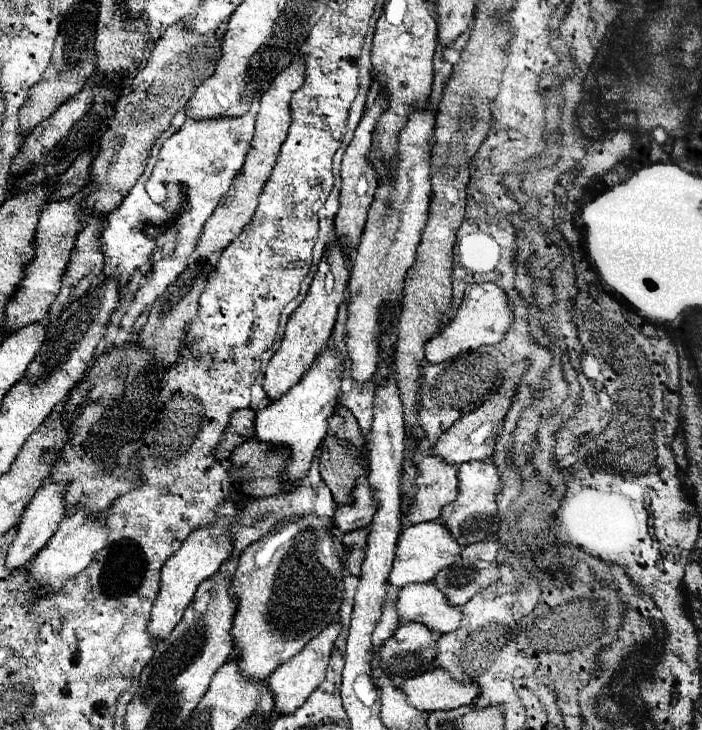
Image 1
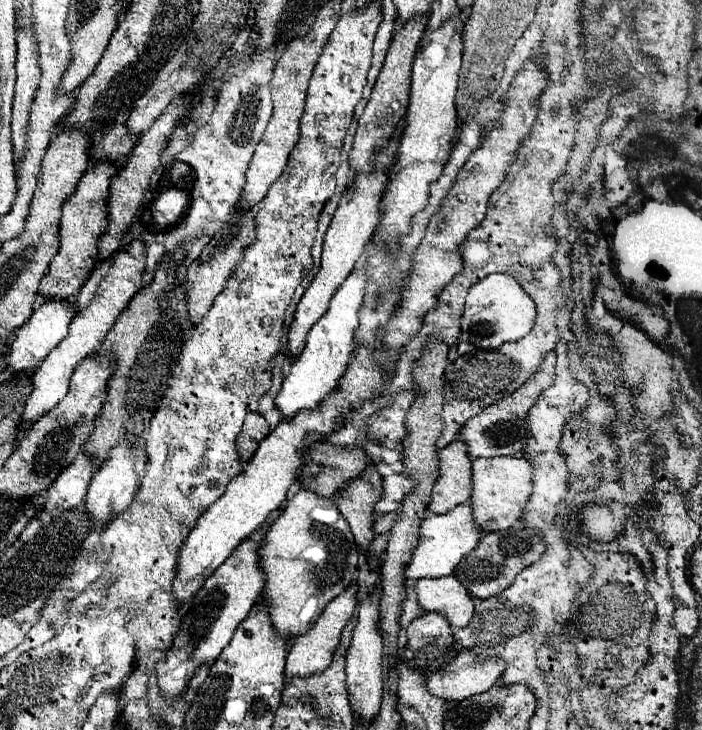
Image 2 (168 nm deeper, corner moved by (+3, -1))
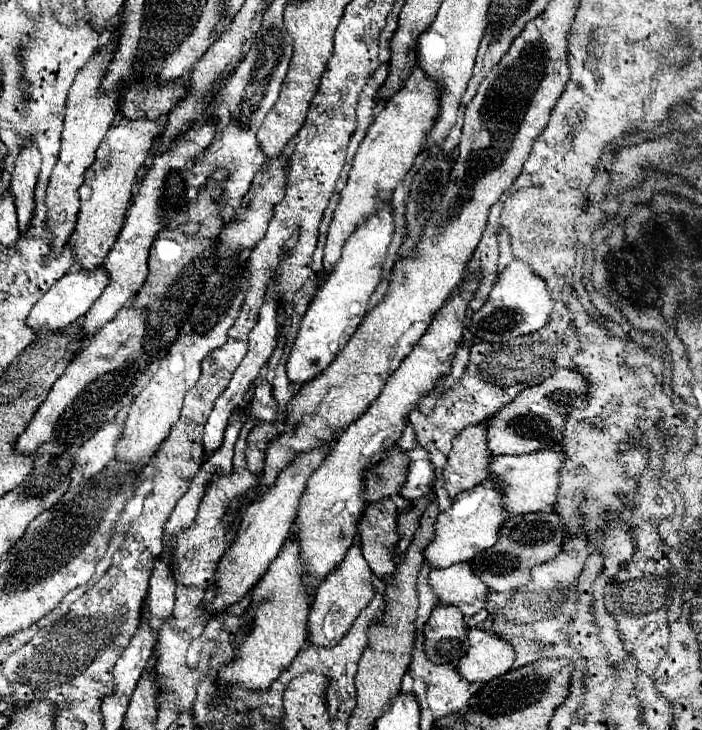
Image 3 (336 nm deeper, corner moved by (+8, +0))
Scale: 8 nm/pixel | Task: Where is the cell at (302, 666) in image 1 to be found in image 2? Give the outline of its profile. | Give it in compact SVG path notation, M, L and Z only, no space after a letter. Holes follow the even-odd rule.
M351 583L339 597L335 597L333 601L327 603L327 607L319 615L319 619L303 635L297 635L293 639L291 649L289 649L289 655L287 655L287 665L285 665L285 675L289 679L291 677L309 677L309 675L319 673L319 671L323 671L323 669L327 669L331 665L333 653L335 653L335 649L341 643L343 627L349 623L349 619L355 613L355 607L357 607L357 591L359 591L357 583Z

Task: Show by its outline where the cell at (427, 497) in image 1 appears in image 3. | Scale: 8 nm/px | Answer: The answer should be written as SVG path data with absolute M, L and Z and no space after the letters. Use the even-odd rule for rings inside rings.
M486 424L464 428L464 432L452 440L452 450L442 470L448 498L454 500L458 492L474 488L486 480L490 460L492 454L486 448Z

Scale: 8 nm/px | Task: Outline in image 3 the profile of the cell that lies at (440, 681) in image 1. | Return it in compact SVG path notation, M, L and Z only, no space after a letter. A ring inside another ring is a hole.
M474 628L468 632L468 642L470 648L458 662L456 672L470 684L490 682L512 668L516 656L508 640Z

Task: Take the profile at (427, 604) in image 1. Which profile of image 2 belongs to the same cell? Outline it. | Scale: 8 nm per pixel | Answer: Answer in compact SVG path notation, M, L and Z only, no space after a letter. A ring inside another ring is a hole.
M455 575L439 579L419 579L415 591L425 611L445 613L453 627L465 627L475 613L473 597Z

